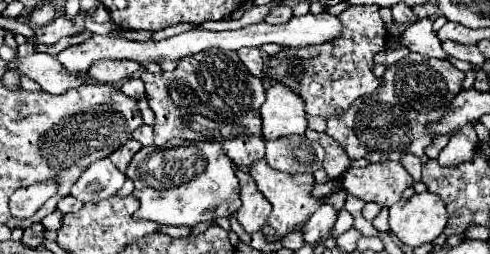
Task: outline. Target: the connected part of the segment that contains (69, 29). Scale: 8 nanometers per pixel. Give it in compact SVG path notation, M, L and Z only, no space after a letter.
M57 17L57 19L53 19L51 23L47 23L45 27L37 27L37 39L33 39L33 41L35 41L35 43L53 45L53 43L57 43L61 37L73 37L73 35L79 35L79 33L83 33L83 31L77 29L71 19L67 19L67 17Z

